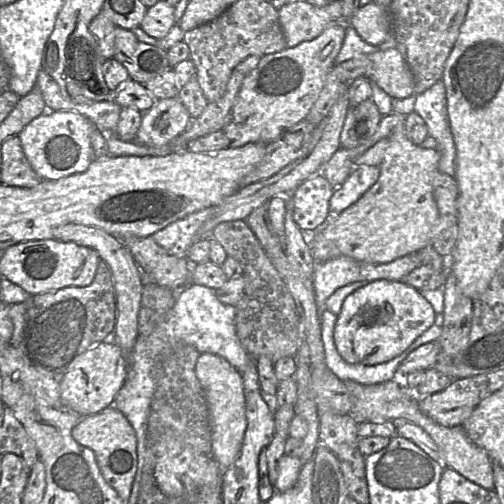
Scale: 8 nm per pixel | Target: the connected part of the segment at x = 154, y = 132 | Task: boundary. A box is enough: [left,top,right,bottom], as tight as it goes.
[135,97,192,147]

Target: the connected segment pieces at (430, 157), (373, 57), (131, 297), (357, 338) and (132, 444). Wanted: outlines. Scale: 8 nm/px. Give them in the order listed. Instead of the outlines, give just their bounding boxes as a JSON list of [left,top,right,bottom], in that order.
[[309,119,440,264],[332,48,415,99],[53,223,144,362],[334,281,436,364],[72,407,138,503]]

